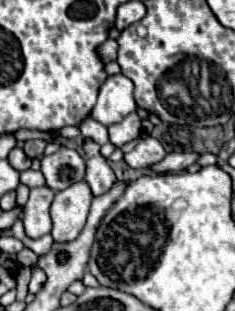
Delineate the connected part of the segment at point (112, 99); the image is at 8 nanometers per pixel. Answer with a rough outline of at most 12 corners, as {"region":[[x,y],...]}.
{"region":[[108,76],[90,116],[104,126],[136,110],[132,82]]}

